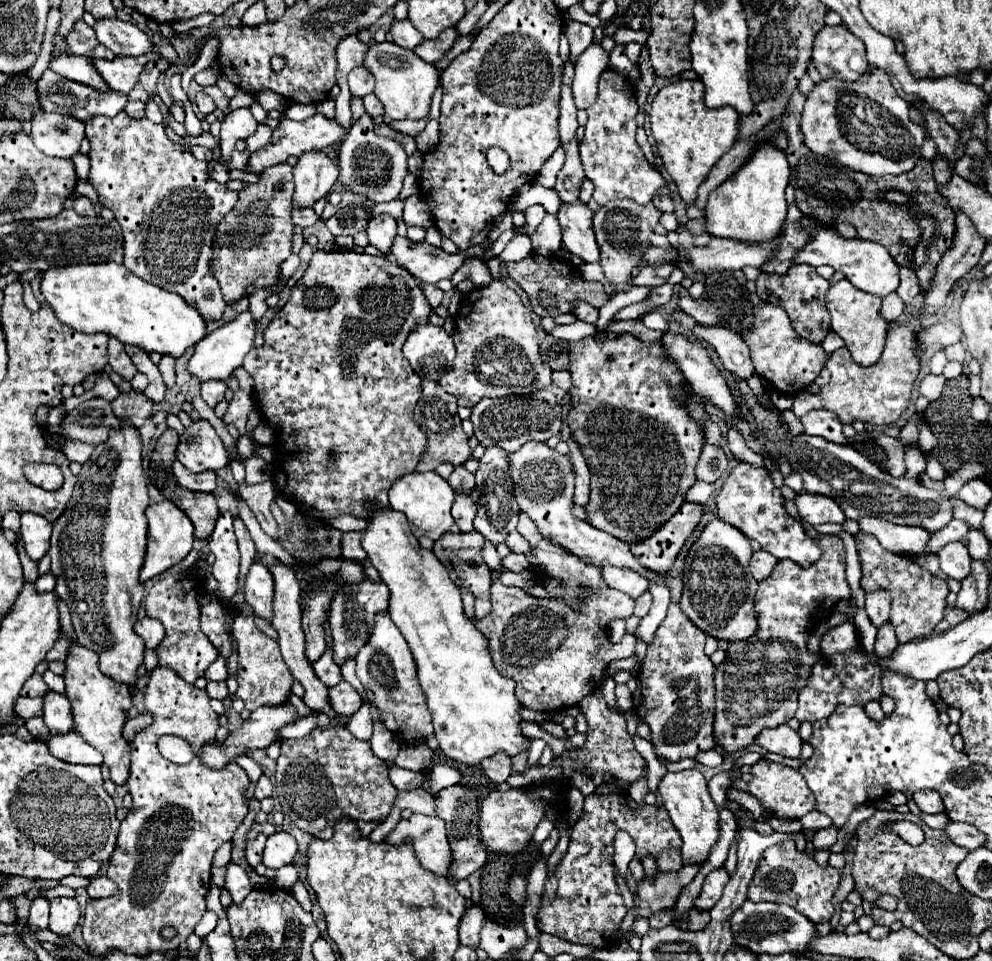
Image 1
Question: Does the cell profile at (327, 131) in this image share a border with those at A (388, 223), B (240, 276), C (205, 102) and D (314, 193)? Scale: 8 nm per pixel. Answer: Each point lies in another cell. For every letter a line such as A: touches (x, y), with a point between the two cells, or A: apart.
A: apart
B: touches (272, 166)
C: apart
D: touches (313, 149)

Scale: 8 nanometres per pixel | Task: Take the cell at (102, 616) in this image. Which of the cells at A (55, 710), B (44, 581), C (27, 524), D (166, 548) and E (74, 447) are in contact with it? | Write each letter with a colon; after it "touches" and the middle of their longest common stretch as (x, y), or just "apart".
A: apart
B: touches (54, 578)
C: touches (50, 537)
D: touches (146, 544)
E: touches (89, 456)

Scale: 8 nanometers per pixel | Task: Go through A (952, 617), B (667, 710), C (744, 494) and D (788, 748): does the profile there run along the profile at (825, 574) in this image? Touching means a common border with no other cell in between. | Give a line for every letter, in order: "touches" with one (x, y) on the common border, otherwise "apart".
A: apart
B: touches (715, 703)
C: touches (811, 562)
D: touches (769, 727)

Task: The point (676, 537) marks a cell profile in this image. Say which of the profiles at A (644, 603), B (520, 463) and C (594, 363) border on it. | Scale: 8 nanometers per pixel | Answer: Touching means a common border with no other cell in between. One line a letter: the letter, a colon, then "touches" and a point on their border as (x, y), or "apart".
A: apart
B: touches (645, 566)
C: touches (660, 527)

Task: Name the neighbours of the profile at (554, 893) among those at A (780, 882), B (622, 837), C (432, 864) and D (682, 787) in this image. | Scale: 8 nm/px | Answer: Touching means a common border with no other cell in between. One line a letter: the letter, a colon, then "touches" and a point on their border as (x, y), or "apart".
A: apart
B: touches (613, 846)
C: apart
D: touches (673, 825)

